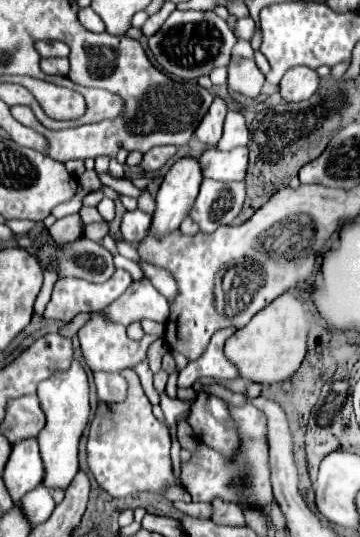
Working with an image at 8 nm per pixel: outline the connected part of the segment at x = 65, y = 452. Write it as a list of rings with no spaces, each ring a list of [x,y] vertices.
[[[72,359],[72,365],[66,371],[52,373],[52,377],[38,385],[38,399],[46,413],[46,427],[38,435],[40,455],[46,467],[44,485],[50,489],[54,487],[66,489],[72,483],[74,475],[78,473],[78,441],[88,423],[90,413],[88,375],[82,369],[82,365],[76,359]]]

